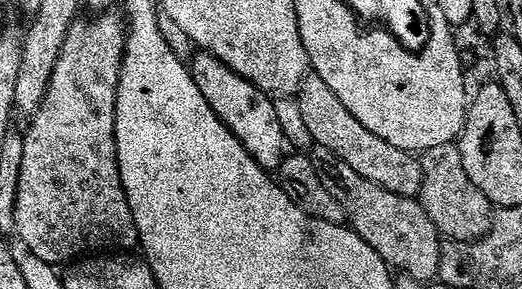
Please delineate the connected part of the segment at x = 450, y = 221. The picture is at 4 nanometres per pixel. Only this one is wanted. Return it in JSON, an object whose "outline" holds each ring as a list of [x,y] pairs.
{"outline":[[[459,162],[453,164],[423,164],[419,165],[422,174],[422,190],[418,202],[424,208],[424,213],[434,222],[437,232],[445,241],[453,244],[474,244],[484,239],[490,230],[494,215],[493,205],[470,182],[463,166]]]}

